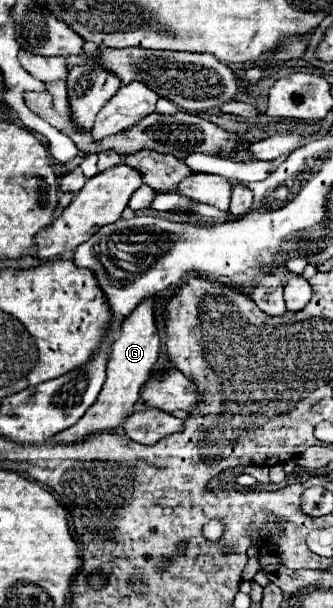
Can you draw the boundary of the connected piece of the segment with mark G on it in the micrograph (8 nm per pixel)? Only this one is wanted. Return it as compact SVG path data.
M148 298L142 304L138 304L136 310L124 320L124 324L120 328L120 336L110 348L108 378L98 396L98 404L94 404L94 408L90 408L90 412L86 412L86 416L82 416L82 420L74 428L68 428L66 432L54 436L54 442L76 444L76 442L86 440L86 436L116 430L134 412L134 404L140 398L140 390L142 390L144 382L148 380L148 376L158 360L158 350L160 350L160 338L158 338L152 310L154 310L154 298Z

